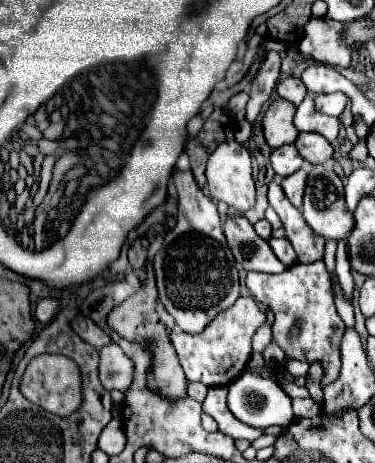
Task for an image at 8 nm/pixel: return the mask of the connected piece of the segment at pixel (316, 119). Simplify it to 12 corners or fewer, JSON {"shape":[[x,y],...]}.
{"shape":[[312,95],[298,105],[294,125],[328,141],[338,137],[338,117],[312,109]]}

